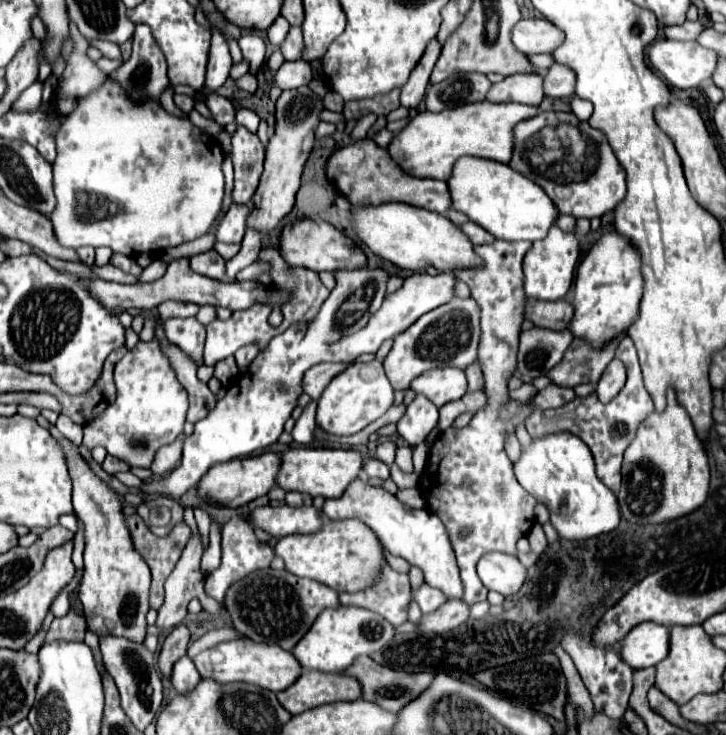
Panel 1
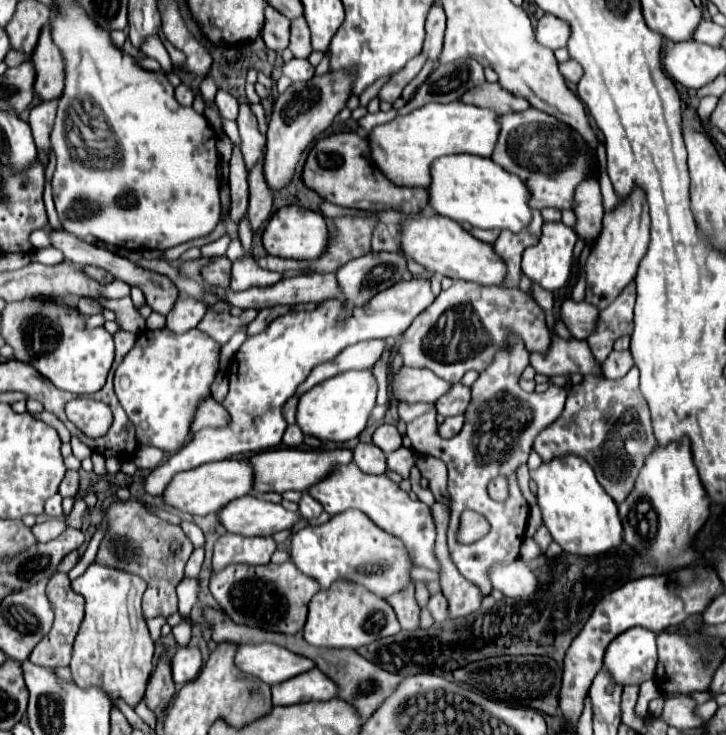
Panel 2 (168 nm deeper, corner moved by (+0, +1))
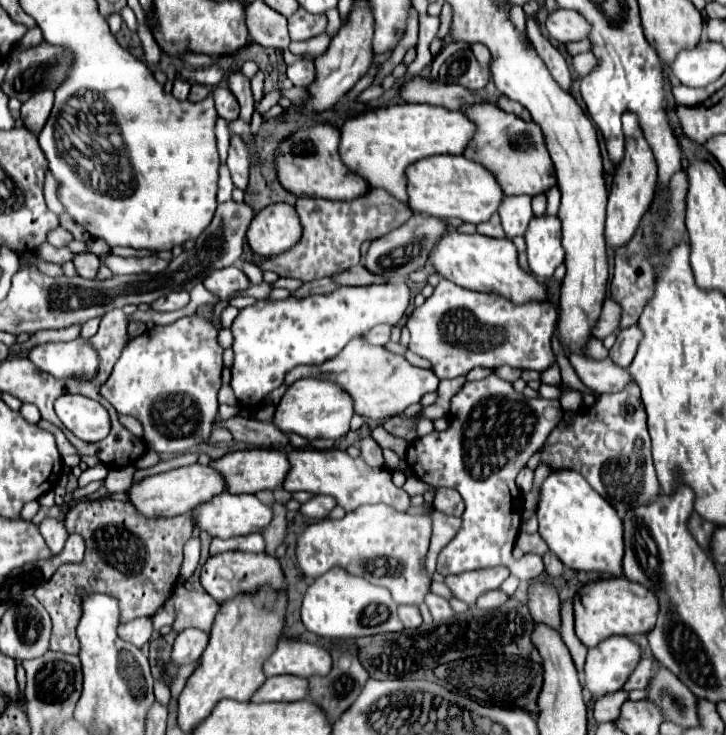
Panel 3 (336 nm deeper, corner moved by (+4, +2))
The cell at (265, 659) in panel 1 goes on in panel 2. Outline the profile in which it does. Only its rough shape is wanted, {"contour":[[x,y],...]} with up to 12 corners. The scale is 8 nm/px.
{"contour":[[242,644],[236,666],[266,684],[314,668],[278,644]]}

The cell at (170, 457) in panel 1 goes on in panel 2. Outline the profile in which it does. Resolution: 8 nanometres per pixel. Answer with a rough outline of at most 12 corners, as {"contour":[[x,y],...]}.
{"contour":[[140,446],[134,454],[138,468],[156,468],[164,452],[154,446]]}

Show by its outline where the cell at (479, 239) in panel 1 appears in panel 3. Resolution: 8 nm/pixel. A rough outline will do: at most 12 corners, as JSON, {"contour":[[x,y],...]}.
{"contour":[[500,217],[478,225],[478,233],[486,237],[504,237]]}

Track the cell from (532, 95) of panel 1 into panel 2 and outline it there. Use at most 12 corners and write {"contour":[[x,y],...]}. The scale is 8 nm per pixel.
{"contour":[[484,82],[462,94],[460,102],[500,114],[530,108],[524,98]]}

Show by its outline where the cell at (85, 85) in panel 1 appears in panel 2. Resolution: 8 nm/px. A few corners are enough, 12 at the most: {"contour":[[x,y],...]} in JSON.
{"contour":[[58,102],[40,104],[30,110],[38,150],[50,158],[50,132]]}

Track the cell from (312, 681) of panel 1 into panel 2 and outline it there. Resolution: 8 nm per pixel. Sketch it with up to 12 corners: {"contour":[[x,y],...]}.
{"contour":[[318,668],[274,684],[274,706],[336,698]]}

